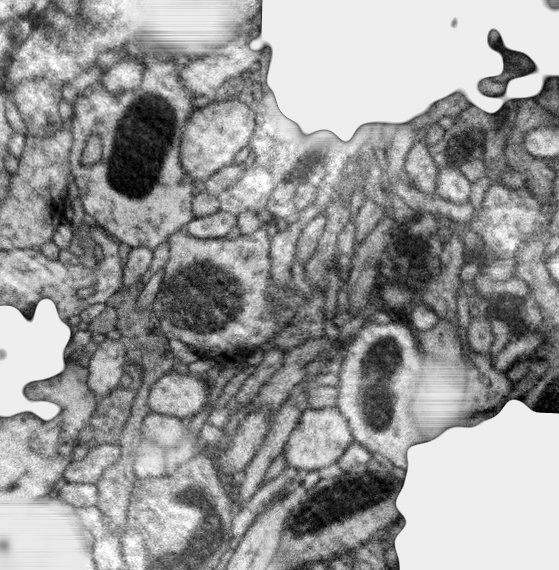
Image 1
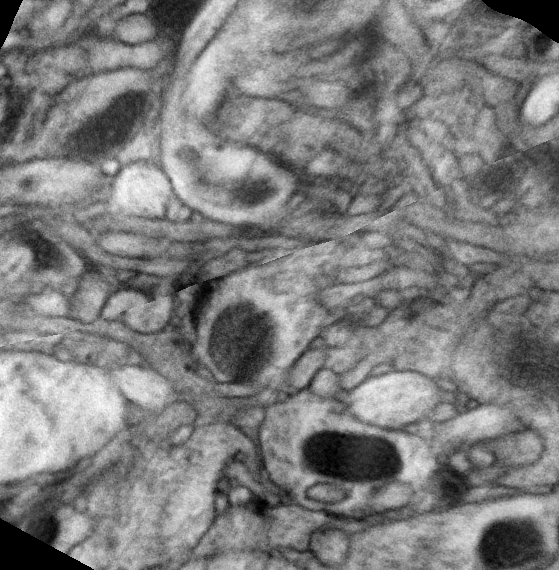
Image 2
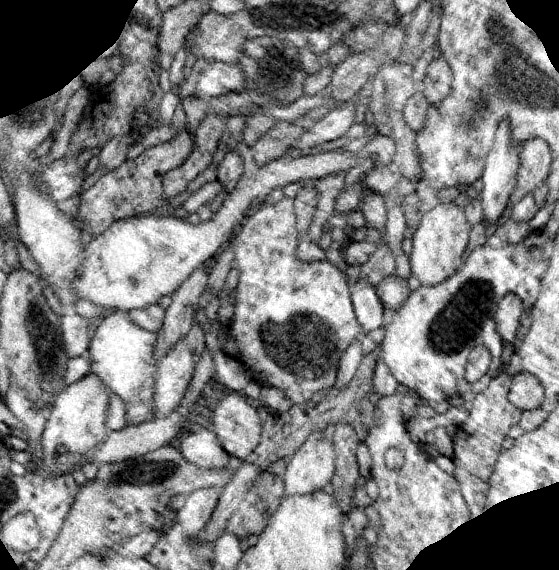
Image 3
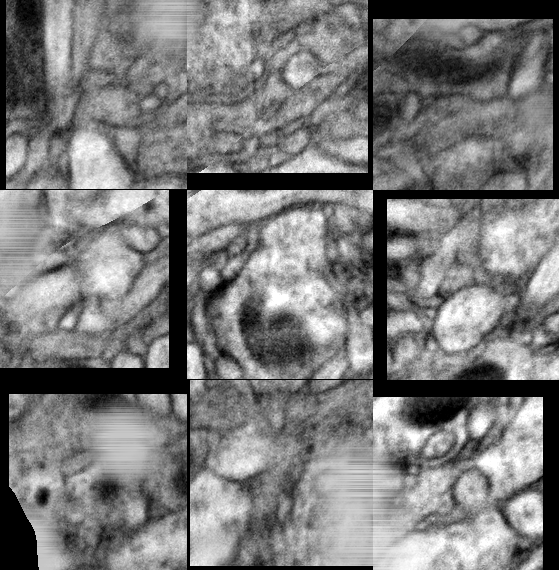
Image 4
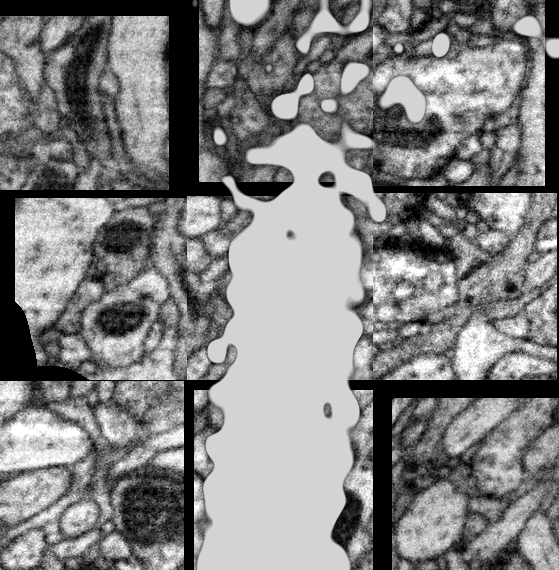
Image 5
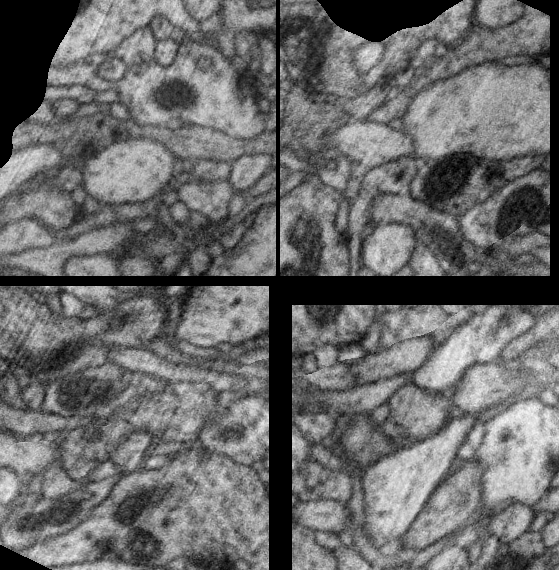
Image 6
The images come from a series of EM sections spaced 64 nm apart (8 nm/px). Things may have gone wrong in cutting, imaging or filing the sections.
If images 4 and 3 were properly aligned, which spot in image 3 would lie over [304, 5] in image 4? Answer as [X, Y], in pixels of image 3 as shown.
[182, 18]

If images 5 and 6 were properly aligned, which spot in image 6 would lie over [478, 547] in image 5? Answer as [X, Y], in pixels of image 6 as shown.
[135, 224]

